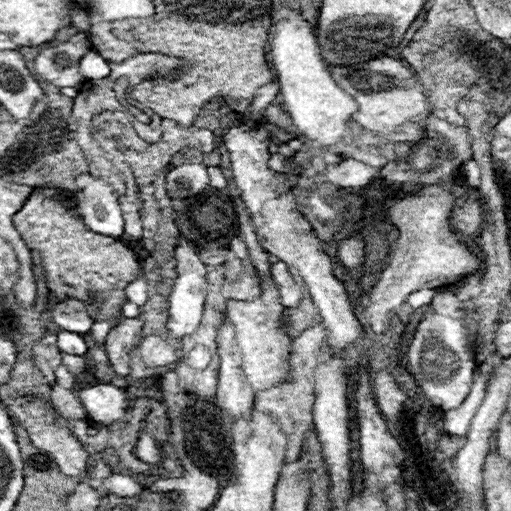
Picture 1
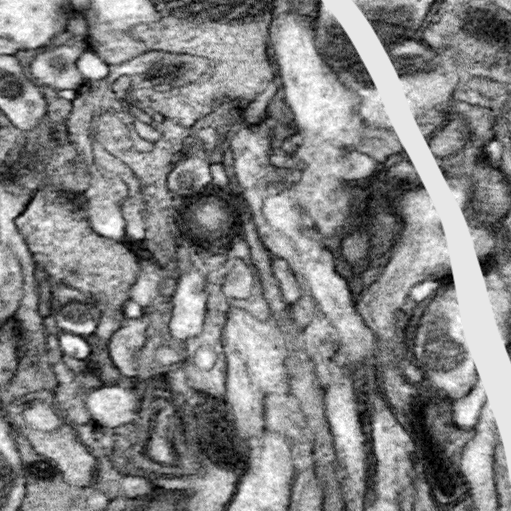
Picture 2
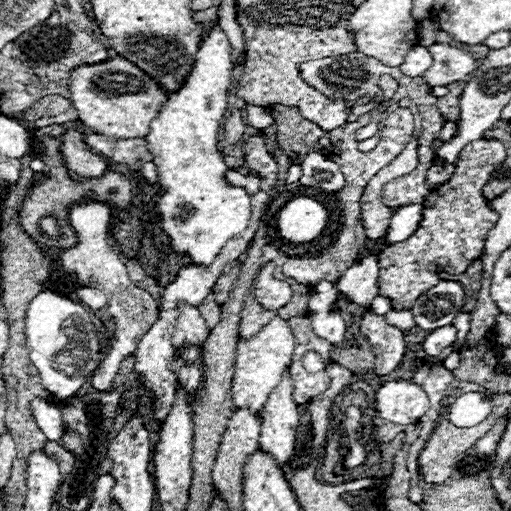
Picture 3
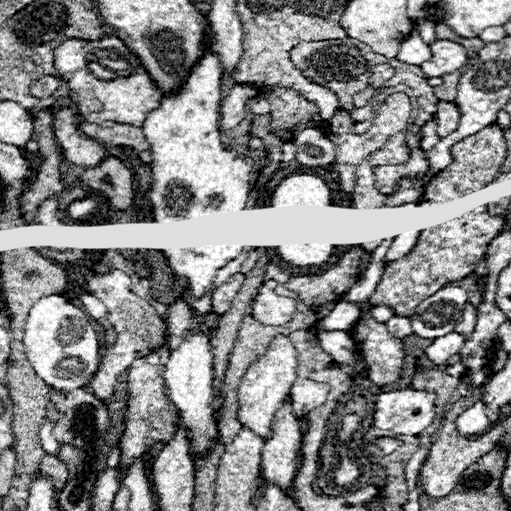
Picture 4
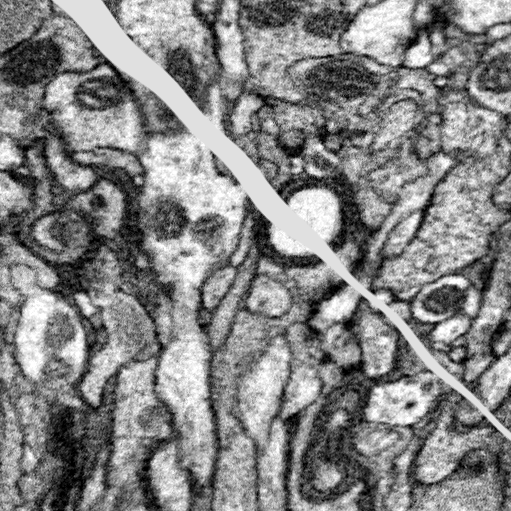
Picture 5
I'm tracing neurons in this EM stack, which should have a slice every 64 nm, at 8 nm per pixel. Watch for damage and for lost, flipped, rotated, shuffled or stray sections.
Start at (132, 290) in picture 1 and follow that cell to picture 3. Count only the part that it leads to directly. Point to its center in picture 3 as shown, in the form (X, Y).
(361, 283)

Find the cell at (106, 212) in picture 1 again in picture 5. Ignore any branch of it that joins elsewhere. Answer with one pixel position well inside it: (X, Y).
(406, 231)

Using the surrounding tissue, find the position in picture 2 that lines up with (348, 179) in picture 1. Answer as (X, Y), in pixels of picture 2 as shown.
(352, 172)

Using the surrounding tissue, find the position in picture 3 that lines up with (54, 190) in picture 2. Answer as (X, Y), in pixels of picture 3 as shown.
(458, 187)

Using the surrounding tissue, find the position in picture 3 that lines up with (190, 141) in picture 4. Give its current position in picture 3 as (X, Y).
(192, 156)

